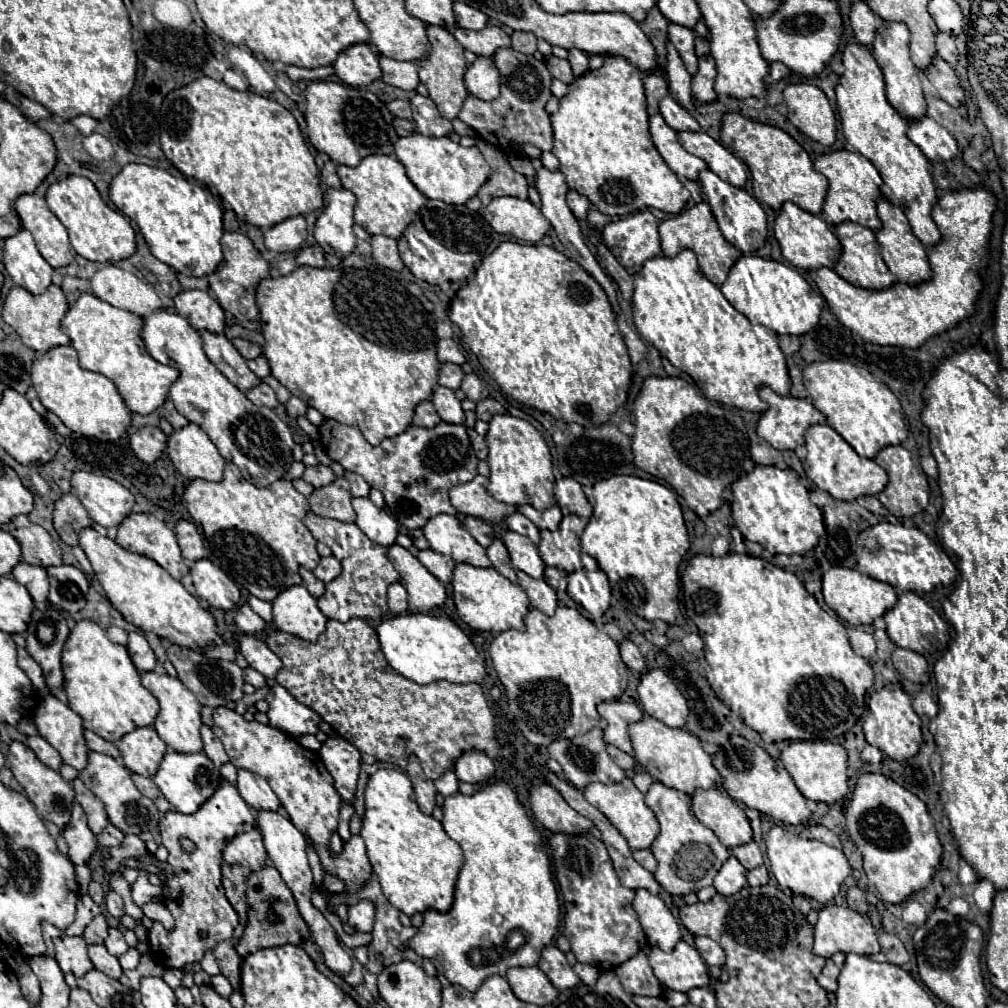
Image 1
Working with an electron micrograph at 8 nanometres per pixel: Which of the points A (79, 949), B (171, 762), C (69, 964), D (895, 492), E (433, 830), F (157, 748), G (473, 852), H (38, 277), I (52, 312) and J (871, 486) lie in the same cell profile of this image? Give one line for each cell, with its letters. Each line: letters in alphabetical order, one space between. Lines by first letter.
A C
B
D
E
F
G
H
I
J

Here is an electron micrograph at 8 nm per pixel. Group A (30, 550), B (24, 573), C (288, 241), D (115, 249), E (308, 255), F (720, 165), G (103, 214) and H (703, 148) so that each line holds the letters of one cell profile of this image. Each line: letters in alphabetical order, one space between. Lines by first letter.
A
B
C
D G
E
F H

